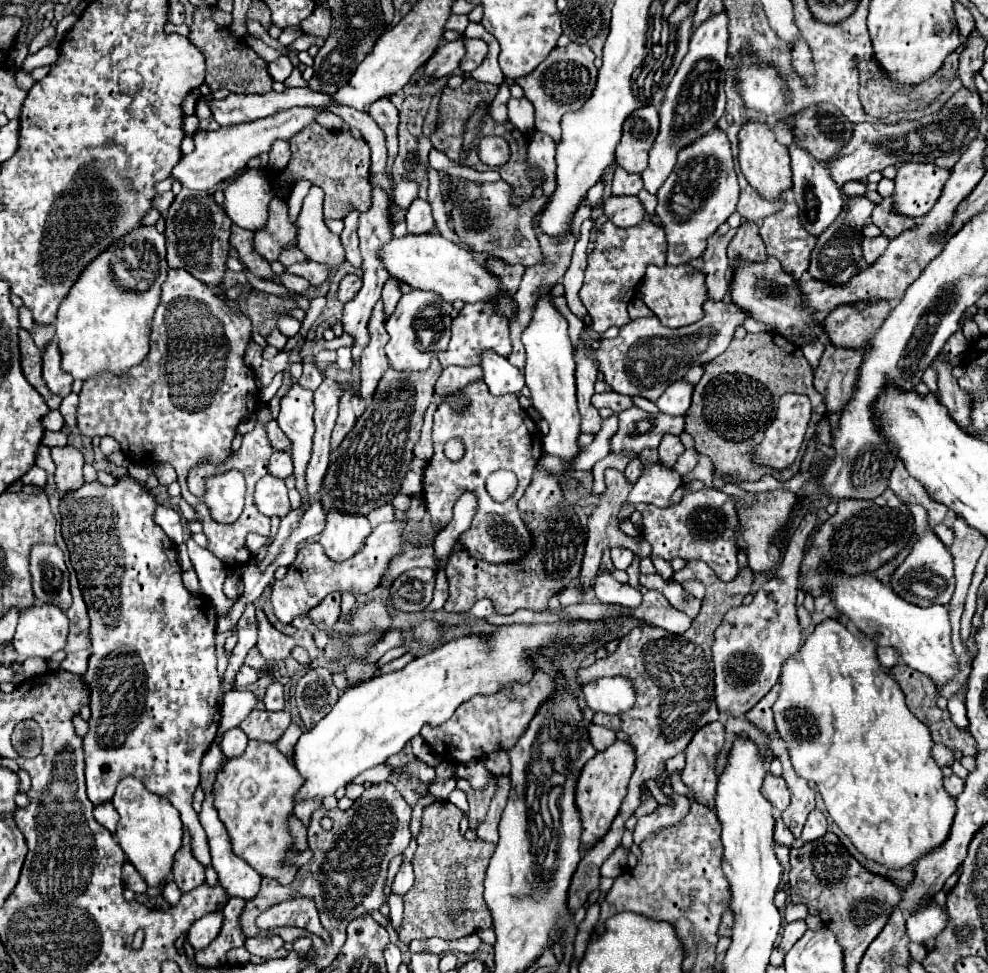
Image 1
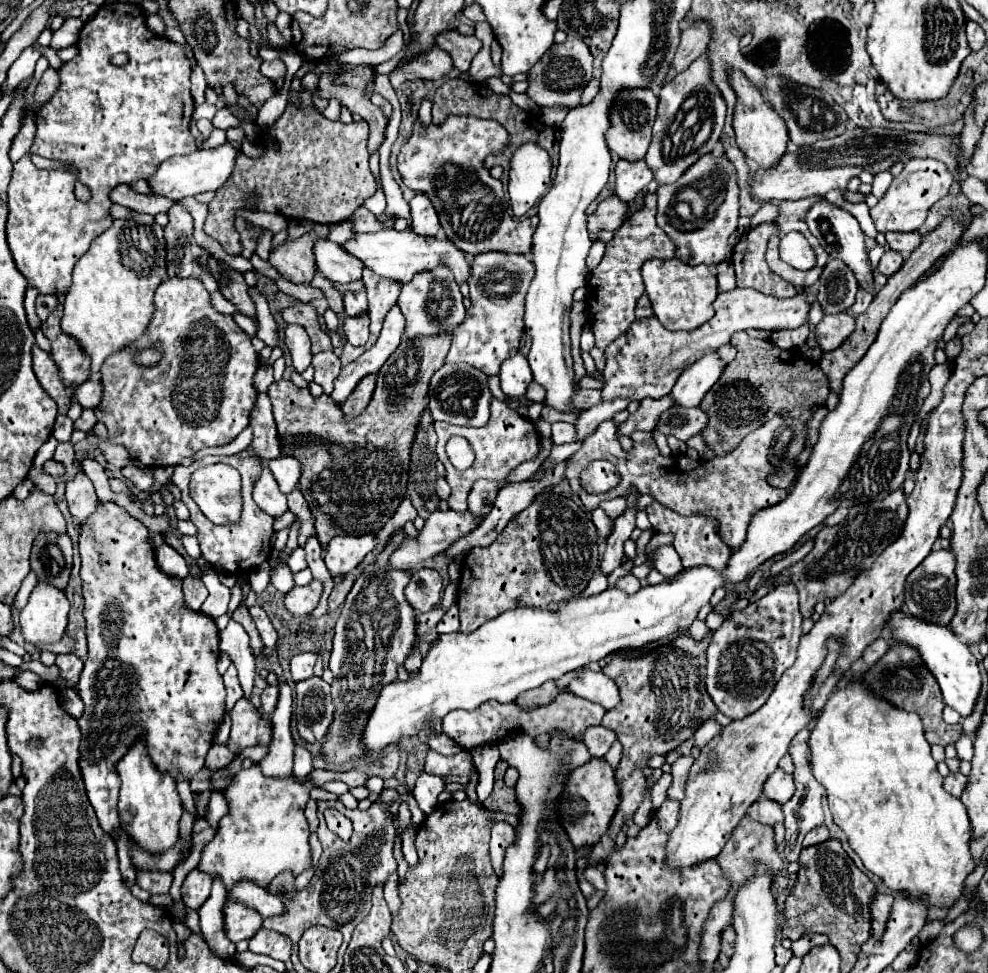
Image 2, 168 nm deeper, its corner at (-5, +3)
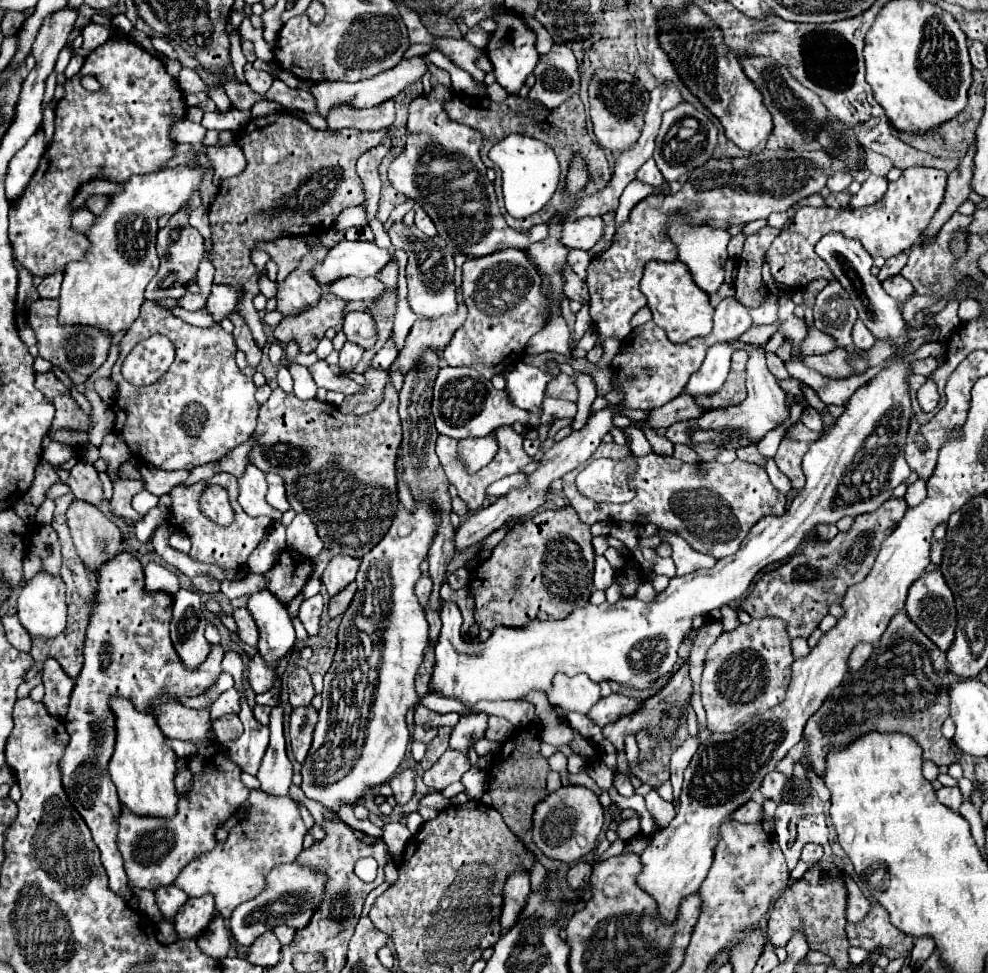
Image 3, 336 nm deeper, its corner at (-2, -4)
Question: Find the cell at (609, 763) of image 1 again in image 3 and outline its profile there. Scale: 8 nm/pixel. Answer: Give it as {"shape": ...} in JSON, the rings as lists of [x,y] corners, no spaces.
{"shape":[[[564,785],[536,805],[534,843],[550,857],[564,863],[576,863],[594,851],[604,827],[604,807],[598,795],[582,785]]]}

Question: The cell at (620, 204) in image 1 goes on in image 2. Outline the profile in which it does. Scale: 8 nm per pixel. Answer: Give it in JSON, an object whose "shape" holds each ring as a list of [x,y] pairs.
{"shape":[[[609,196],[603,202],[599,202],[597,210],[587,218],[589,232],[599,234],[601,230],[617,230],[623,224],[623,216],[627,212],[627,202],[619,200],[617,196]]]}

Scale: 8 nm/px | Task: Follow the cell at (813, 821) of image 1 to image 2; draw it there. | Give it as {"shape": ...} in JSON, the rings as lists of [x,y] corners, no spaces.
{"shape":[[[817,826],[817,828],[813,828],[813,830],[805,836],[805,840],[803,840],[803,848],[821,844],[821,842],[825,842],[827,838],[829,838],[829,830],[827,830],[825,826]]]}

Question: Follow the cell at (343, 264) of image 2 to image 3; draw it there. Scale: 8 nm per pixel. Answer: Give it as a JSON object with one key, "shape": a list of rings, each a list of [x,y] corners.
{"shape":[[[342,277],[336,279],[328,285],[328,291],[334,293],[340,299],[376,299],[382,291],[384,285],[376,277],[366,277],[366,279],[356,279],[356,277]]]}

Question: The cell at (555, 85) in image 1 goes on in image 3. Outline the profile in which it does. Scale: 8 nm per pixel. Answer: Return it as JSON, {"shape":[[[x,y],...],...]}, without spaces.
{"shape":[[[554,45],[550,53],[540,55],[534,69],[536,85],[528,97],[544,103],[548,109],[560,107],[580,91],[580,73],[574,53],[564,45]]]}

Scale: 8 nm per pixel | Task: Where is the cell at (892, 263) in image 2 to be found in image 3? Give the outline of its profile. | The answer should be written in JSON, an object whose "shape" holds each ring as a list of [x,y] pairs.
{"shape":[[[894,275],[894,277],[888,277],[886,281],[882,281],[882,287],[884,291],[894,297],[894,299],[900,299],[902,303],[914,293],[914,287],[902,277],[902,275]]]}

